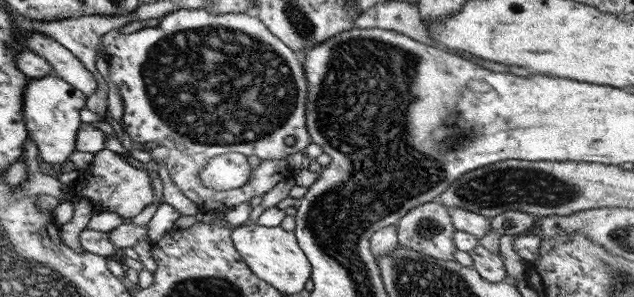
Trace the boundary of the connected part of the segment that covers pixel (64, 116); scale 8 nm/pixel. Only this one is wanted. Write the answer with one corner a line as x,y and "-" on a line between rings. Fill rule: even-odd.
53,74
29,78
22,92
22,116
26,132
37,147
39,157
51,165
65,162
74,150
76,133
82,124
79,111
85,106
84,93

